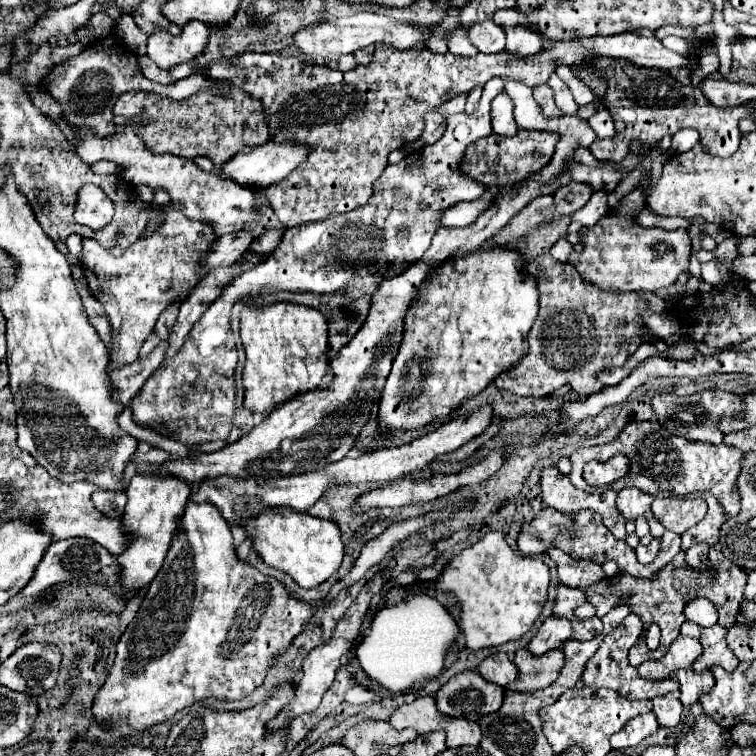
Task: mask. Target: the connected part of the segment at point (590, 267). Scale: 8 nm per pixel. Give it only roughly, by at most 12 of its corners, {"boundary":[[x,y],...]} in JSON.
{"boundary":[[613,208],[569,264],[603,292],[655,292],[689,270],[689,232]]}

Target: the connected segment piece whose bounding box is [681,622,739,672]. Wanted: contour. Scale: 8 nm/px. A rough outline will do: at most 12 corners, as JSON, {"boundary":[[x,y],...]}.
{"boundary":[[683,622],[681,634],[703,644],[695,672],[721,666],[729,672],[739,660],[725,642],[721,624],[703,628]]}

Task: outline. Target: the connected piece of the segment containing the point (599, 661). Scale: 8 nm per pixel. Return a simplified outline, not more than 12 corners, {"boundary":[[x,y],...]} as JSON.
{"boundary":[[629,614],[587,662],[583,682],[629,702],[679,690],[651,682],[627,660],[643,622]]}

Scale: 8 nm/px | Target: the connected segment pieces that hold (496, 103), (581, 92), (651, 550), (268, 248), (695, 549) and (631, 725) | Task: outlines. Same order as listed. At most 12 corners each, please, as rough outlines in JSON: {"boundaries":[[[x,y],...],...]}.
{"boundaries":[[[499,94],[491,104],[494,133],[514,136],[512,100]],[[569,67],[555,72],[569,86],[575,101],[584,106],[595,101],[592,91]],[[659,538],[637,546],[637,560],[651,564],[659,552]],[[267,230],[249,248],[271,254],[283,230]],[[701,542],[686,551],[689,566],[703,570],[701,556],[707,556],[709,544]],[[653,712],[637,716],[611,736],[615,750],[633,748],[655,734]]]}

